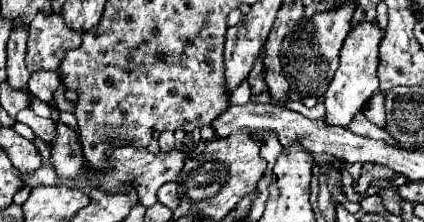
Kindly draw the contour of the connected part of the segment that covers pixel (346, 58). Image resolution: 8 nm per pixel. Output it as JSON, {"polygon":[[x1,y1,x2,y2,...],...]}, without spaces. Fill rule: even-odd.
{"polygon":[[360,23,356,25,340,51,340,67,334,73,332,83,328,85,328,91,324,93,324,105,326,105,326,115,324,121,330,125,342,125,346,127,356,113,362,111,366,101,378,91,378,45,382,41,382,31,374,23]]}

